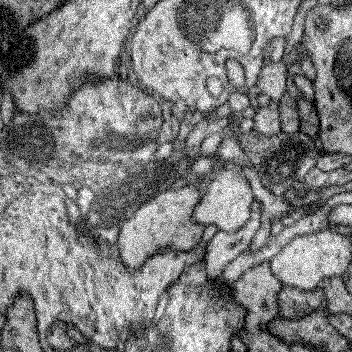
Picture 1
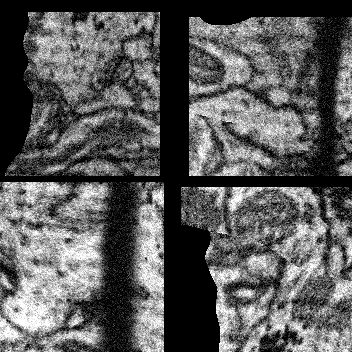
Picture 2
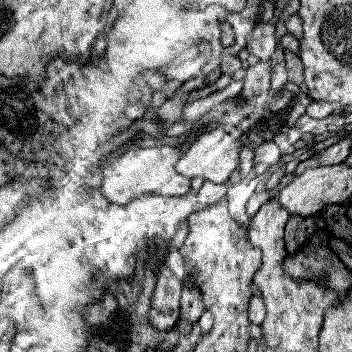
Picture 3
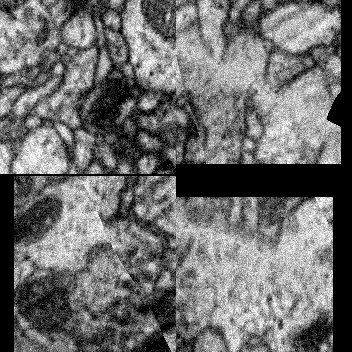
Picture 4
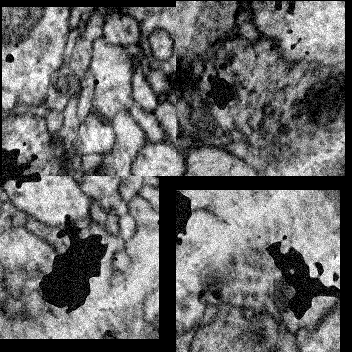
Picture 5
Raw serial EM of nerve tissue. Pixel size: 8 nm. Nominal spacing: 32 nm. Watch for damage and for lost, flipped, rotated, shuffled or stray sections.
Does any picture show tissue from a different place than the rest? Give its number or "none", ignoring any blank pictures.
2

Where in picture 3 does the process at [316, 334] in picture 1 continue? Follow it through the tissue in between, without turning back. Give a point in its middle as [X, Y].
[316, 259]

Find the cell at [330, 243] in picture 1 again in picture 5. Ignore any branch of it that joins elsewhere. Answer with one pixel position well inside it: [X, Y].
[49, 195]

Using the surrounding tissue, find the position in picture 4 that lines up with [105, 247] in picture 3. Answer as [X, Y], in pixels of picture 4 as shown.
[276, 331]

